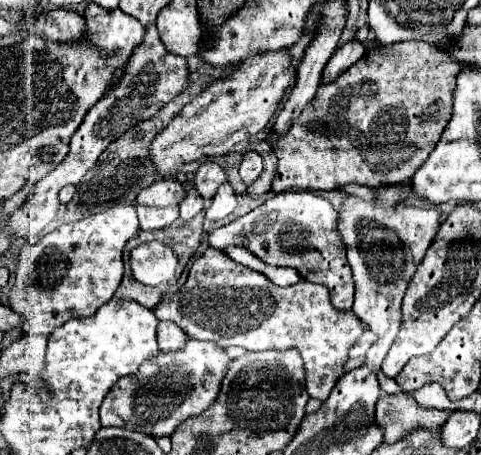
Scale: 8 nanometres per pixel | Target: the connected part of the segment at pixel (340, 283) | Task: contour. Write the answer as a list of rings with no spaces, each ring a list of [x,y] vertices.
[[[283,192],[275,194],[249,214],[213,230],[209,244],[217,250],[227,246],[241,246],[251,250],[257,258],[273,266],[295,268],[301,278],[329,288],[335,310],[351,312],[355,284],[347,264],[347,252],[337,236],[337,210],[315,192]]]

